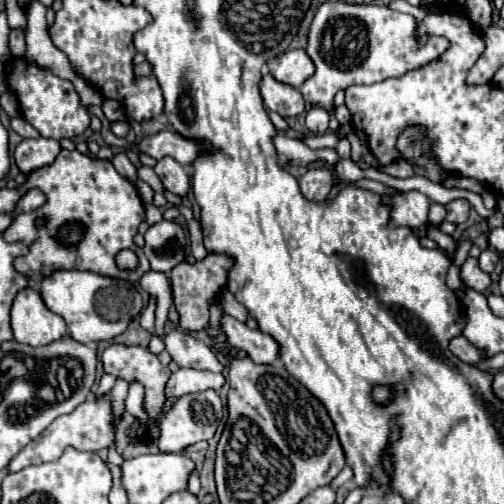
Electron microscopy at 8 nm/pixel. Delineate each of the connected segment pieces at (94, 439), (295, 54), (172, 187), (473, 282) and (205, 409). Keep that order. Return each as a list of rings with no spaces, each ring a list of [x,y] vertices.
[[[109,395],[89,397],[79,407],[75,407],[73,413],[57,417],[37,439],[33,439],[27,447],[23,447],[19,455],[15,455],[13,461],[9,463],[7,471],[15,473],[29,465],[41,465],[47,461],[55,461],[63,455],[65,447],[75,447],[79,451],[99,451],[99,449],[109,449],[113,441],[115,441],[115,413],[111,407],[111,397]]]
[[[303,49],[287,51],[281,57],[267,61],[267,65],[269,65],[271,75],[279,83],[287,83],[291,87],[301,87],[301,83],[309,79],[315,71],[313,61],[309,59],[309,55]]]
[[[163,157],[161,161],[157,161],[155,165],[155,173],[159,175],[163,187],[179,197],[185,197],[189,191],[189,175],[185,173],[185,169],[171,157]]]
[[[467,257],[467,261],[461,265],[461,281],[463,281],[465,287],[483,293],[483,291],[489,287],[491,277],[479,269],[477,259]]]
[[[203,391],[195,395],[185,395],[177,401],[177,405],[163,417],[161,421],[161,437],[157,441],[157,447],[167,453],[179,453],[185,445],[197,443],[197,441],[209,441],[219,425],[223,413],[223,403],[217,391]]]

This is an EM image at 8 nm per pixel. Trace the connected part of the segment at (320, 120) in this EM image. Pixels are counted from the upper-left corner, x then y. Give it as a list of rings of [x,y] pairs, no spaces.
[[[309,107],[307,109],[307,119],[305,125],[311,133],[325,133],[327,131],[327,123],[329,123],[329,113],[323,111],[323,107]]]

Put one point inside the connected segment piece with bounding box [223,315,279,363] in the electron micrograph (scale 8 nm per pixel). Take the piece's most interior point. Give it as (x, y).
(261, 348)

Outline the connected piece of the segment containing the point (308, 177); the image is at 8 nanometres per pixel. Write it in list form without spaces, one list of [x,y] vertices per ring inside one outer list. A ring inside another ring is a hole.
[[[309,169],[305,175],[299,177],[299,187],[303,197],[317,203],[327,199],[331,185],[333,185],[333,177],[327,169]]]

